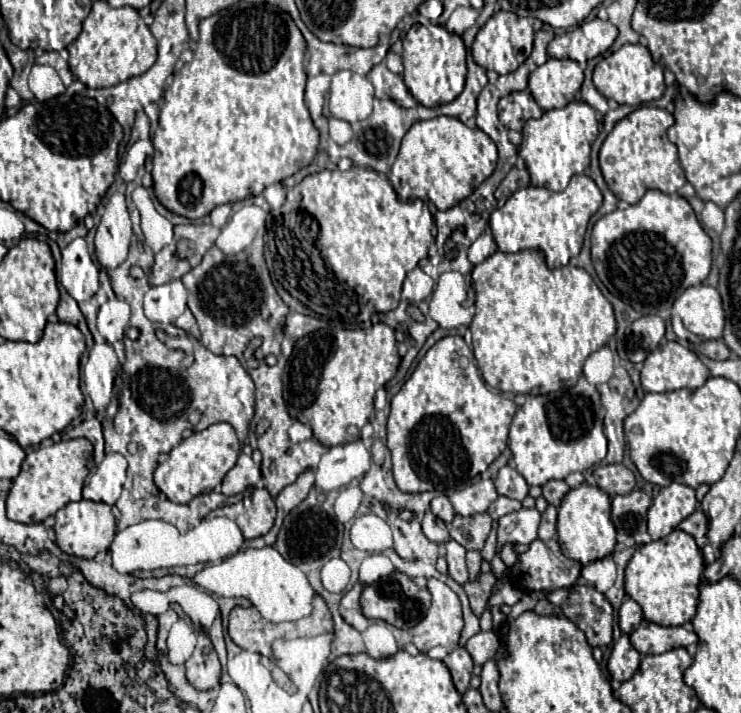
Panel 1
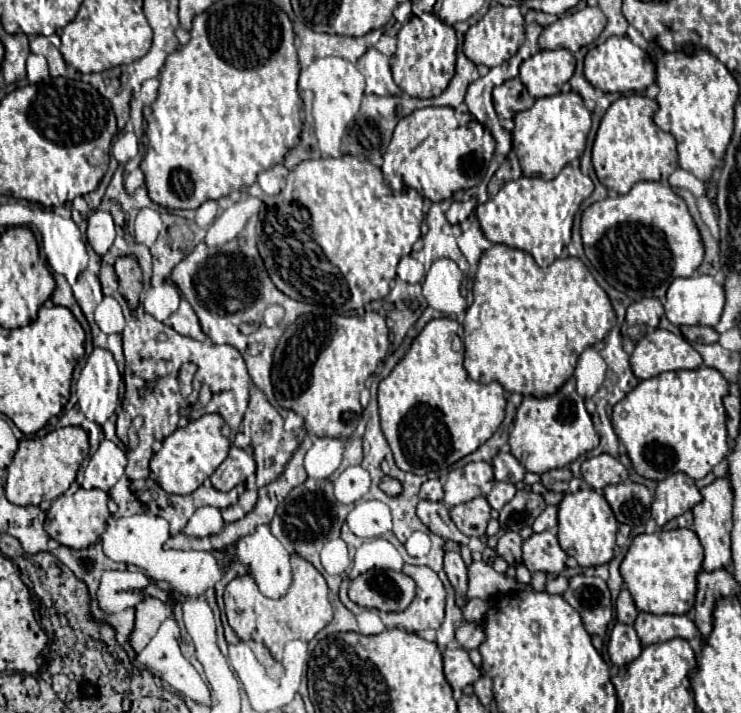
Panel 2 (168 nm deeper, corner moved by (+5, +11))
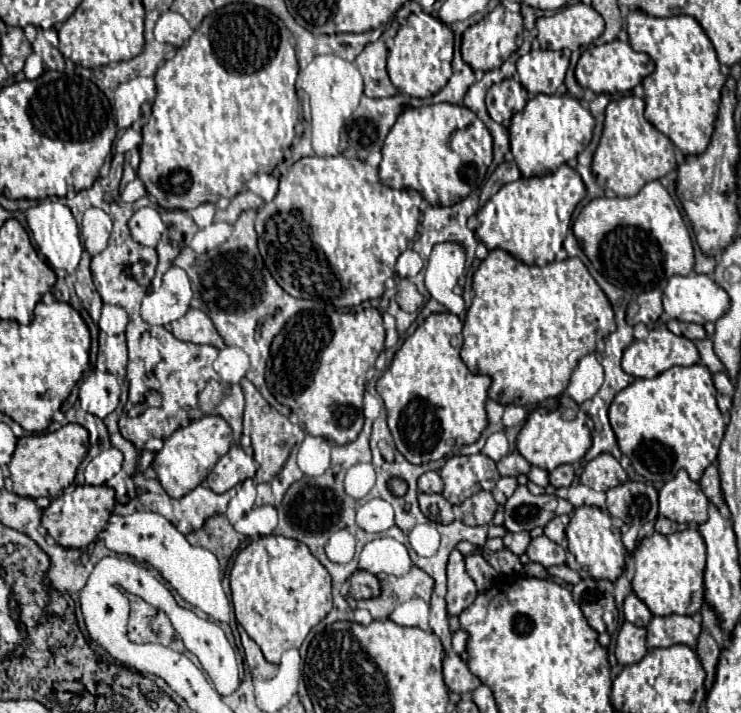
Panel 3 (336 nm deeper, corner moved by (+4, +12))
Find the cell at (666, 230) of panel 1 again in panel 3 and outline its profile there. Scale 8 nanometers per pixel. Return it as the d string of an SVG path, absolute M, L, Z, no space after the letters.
M648 182L636 196L630 198L594 198L588 202L578 218L572 224L572 232L576 240L580 240L580 246L584 254L590 258L592 266L614 286L620 286L628 294L640 294L646 290L658 288L660 292L666 288L668 278L674 274L686 276L694 268L694 248L688 234L688 228L680 216L678 206L674 204L668 190L658 182Z

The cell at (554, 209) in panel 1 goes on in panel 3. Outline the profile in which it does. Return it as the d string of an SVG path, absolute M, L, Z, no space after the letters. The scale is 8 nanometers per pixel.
M570 166L558 168L554 174L546 174L540 178L520 178L516 182L504 184L480 210L478 210L478 220L482 228L476 230L478 240L486 244L488 250L500 248L514 256L516 260L528 264L528 266L546 266L548 262L554 260L559 251L563 249L564 238L571 229L572 214L576 204L586 196L586 186L582 184L582 178L578 172Z

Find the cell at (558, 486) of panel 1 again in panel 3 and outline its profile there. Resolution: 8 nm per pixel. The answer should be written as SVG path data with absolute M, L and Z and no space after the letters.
M570 464L558 466L556 470L550 472L550 484L560 488L560 486L570 486L570 482L574 480L574 468Z

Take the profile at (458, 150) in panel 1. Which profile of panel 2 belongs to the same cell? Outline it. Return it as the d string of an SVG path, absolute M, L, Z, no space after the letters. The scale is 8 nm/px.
M425 107L403 117L395 127L393 139L383 155L383 177L395 191L413 187L431 201L445 201L459 189L469 189L483 179L481 169L491 161L495 151L495 139L481 123L469 115L457 115L451 107Z

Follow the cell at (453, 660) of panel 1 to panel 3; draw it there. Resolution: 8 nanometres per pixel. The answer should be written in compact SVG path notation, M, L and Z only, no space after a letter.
M448 654L444 658L442 670L444 670L444 682L446 682L446 686L452 692L456 692L456 694L470 694L472 690L476 690L482 684L468 670L468 664L464 660L460 660L460 656L456 656L456 654Z

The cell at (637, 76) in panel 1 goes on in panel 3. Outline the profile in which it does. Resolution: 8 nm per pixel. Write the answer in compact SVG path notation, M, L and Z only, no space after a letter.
M608 42L590 46L582 52L578 64L576 64L576 80L582 88L592 90L594 94L624 94L638 86L650 72L654 70L654 62L650 56L634 52L628 42Z

